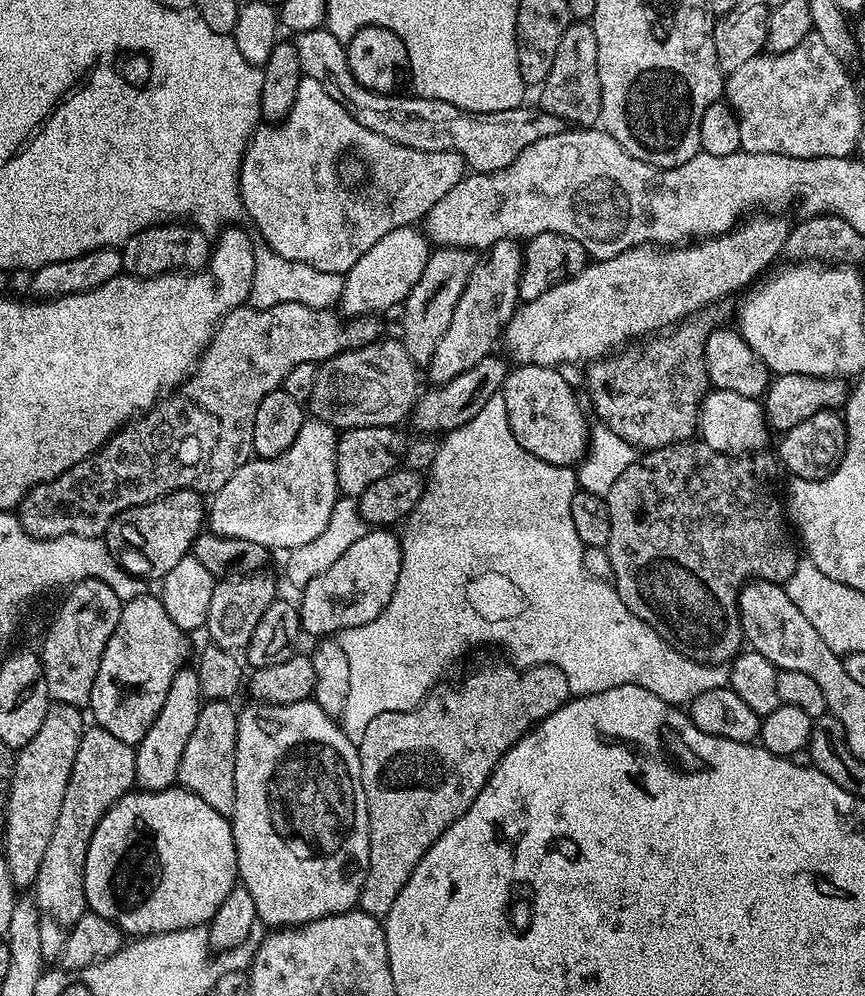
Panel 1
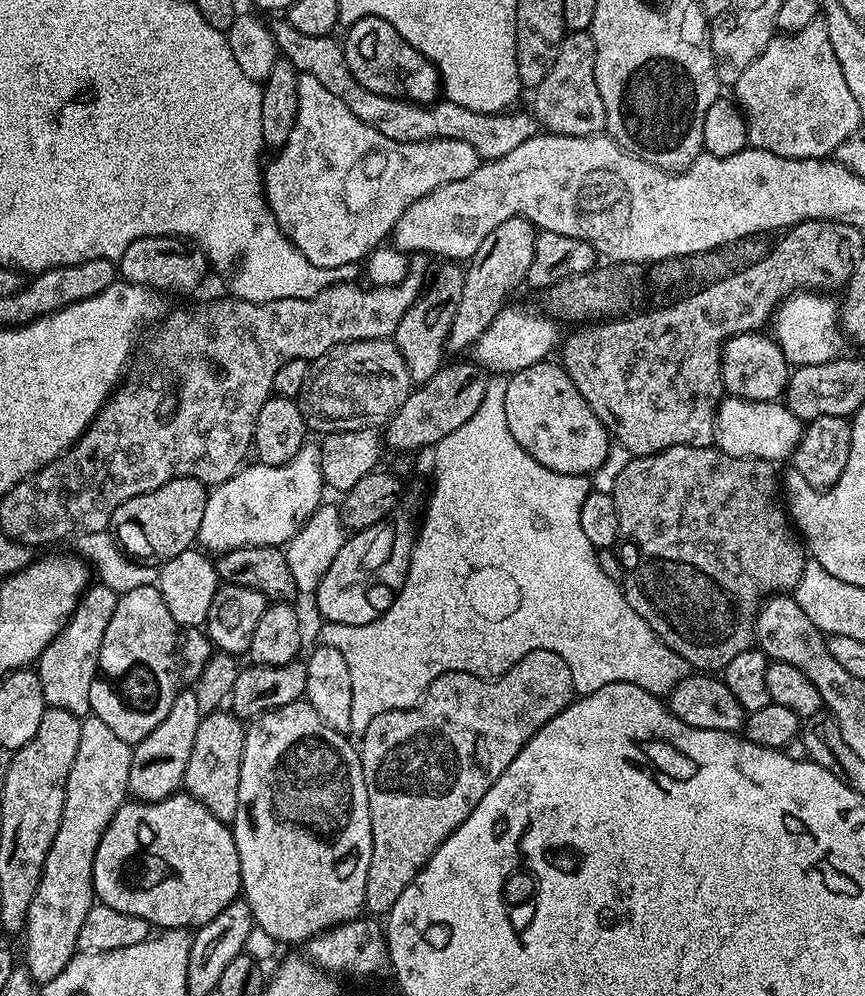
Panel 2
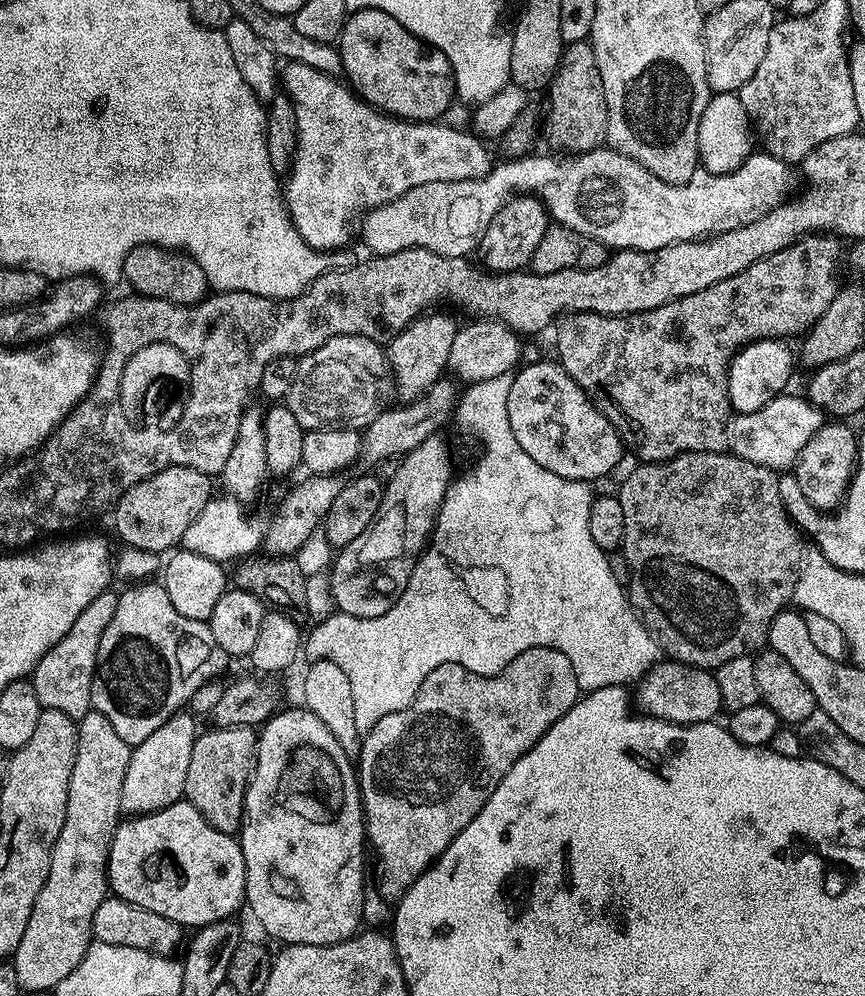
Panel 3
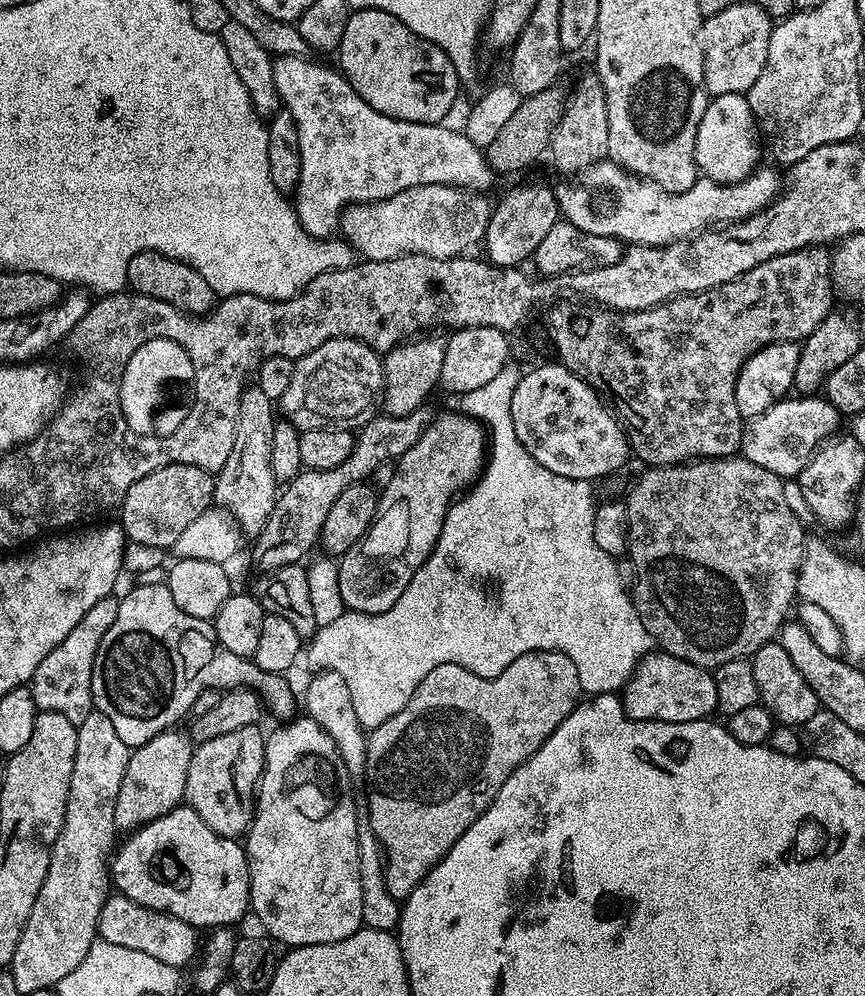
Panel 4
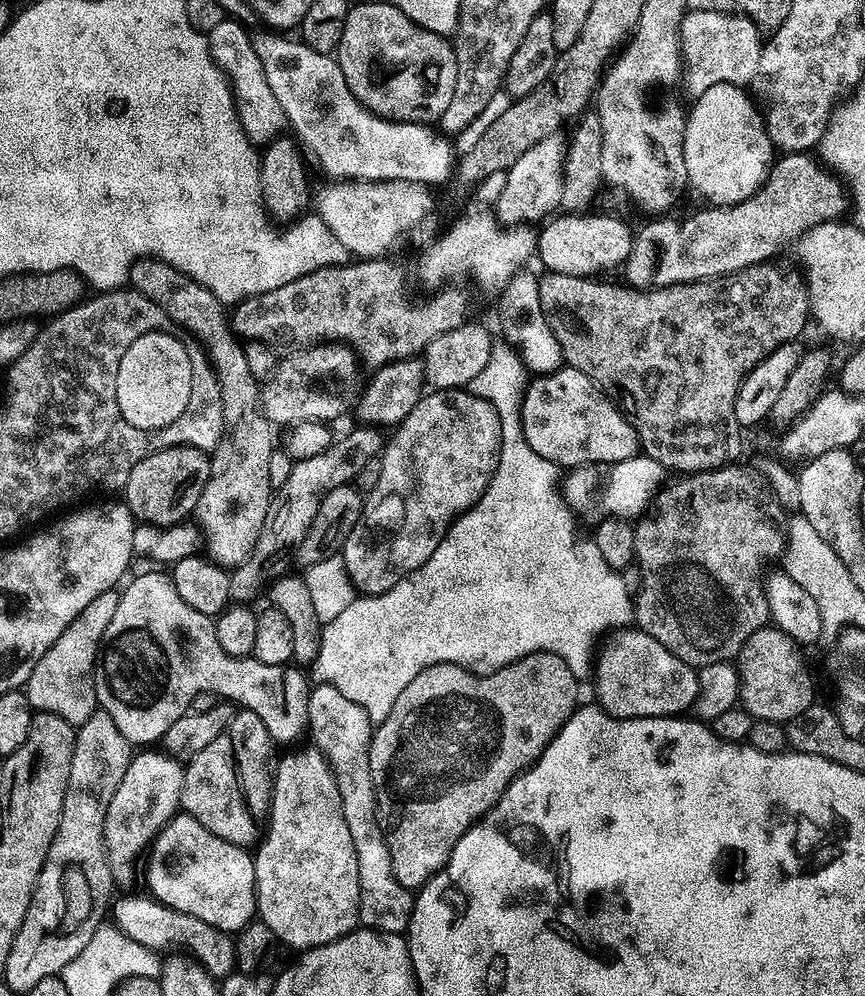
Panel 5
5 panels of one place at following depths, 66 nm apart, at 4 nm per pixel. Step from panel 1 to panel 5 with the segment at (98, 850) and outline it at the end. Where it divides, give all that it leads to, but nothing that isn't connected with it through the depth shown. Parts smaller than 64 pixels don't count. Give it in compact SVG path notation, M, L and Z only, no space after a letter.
M177 814L152 840L146 852L147 856L148 865L144 868L144 880L148 883L147 891L151 899L182 914L200 918L202 922L229 934L236 934L253 922L257 915L256 871L253 853L248 848L239 848L210 834L210 830L202 826L202 822L190 815Z

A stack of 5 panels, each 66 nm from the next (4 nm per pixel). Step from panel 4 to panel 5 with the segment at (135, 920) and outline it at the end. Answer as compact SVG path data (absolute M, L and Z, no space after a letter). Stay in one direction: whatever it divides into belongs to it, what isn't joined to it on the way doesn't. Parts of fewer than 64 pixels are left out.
M124 896L113 899L110 904L110 920L118 931L138 942L138 946L149 948L157 954L168 954L171 948L177 948L177 953L187 954L197 964L207 970L213 978L223 978L232 975L236 965L236 946L233 937L227 932L218 930L200 918L190 914L182 914L178 910L168 908L157 900L144 896Z

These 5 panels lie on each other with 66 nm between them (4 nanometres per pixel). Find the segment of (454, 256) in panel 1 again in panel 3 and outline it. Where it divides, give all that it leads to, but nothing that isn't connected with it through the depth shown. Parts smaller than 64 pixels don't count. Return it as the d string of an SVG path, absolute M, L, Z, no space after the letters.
M428 310L410 321L395 338L387 341L388 361L396 377L396 395L401 401L417 400L427 392L434 382L441 379L442 370L448 368L450 346L454 346L454 338L458 331L458 323L452 316L444 312Z

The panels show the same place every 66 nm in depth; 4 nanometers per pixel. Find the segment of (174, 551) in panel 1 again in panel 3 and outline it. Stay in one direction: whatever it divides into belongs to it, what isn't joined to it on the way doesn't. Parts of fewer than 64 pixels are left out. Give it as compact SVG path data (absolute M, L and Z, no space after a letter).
M172 464L169 468L162 469L122 494L114 509L117 534L129 548L157 554L175 549L183 541L186 530L190 530L190 522L194 522L194 518L202 514L202 506L213 499L212 483L213 477L190 466Z

